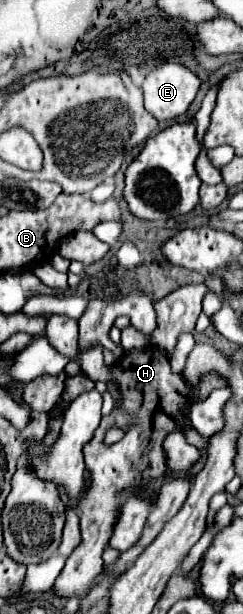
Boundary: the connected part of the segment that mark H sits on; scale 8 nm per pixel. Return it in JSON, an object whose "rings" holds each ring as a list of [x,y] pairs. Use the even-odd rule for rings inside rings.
{"rings":[[[51,315],[45,329],[45,339],[53,349],[69,357],[71,361],[77,361],[81,371],[93,379],[93,381],[117,381],[121,393],[123,393],[123,409],[113,409],[109,417],[103,417],[99,429],[95,431],[95,437],[85,445],[85,465],[91,471],[91,485],[87,493],[79,501],[81,509],[81,535],[83,541],[75,549],[75,553],[67,559],[63,571],[59,573],[55,581],[55,595],[57,597],[85,597],[91,589],[93,579],[103,569],[101,553],[111,537],[111,531],[117,521],[117,509],[121,505],[121,491],[127,491],[131,487],[145,487],[151,479],[157,479],[165,473],[167,463],[163,455],[163,437],[173,429],[183,429],[183,411],[189,413],[189,405],[193,399],[193,391],[183,379],[183,375],[177,375],[171,371],[169,361],[155,351],[153,347],[147,347],[143,351],[131,351],[125,353],[113,367],[105,367],[103,355],[99,353],[99,347],[95,349],[79,349],[79,329],[77,321],[69,319],[65,315]],[[187,397],[187,399],[185,399]],[[161,411],[161,415],[159,415]],[[111,427],[125,429],[125,437],[117,441],[113,447],[103,447],[103,437]]]}

